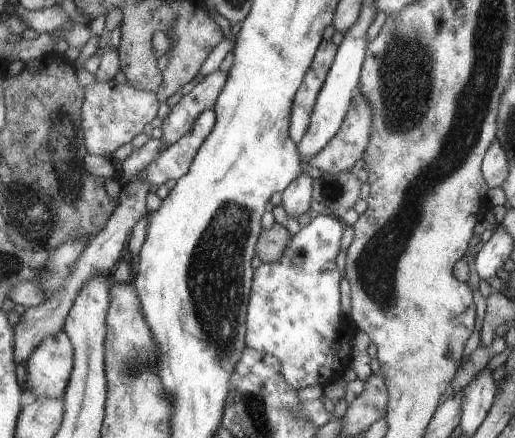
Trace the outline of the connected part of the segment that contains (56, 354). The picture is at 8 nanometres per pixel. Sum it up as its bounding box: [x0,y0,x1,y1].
[27,330,74,399]

